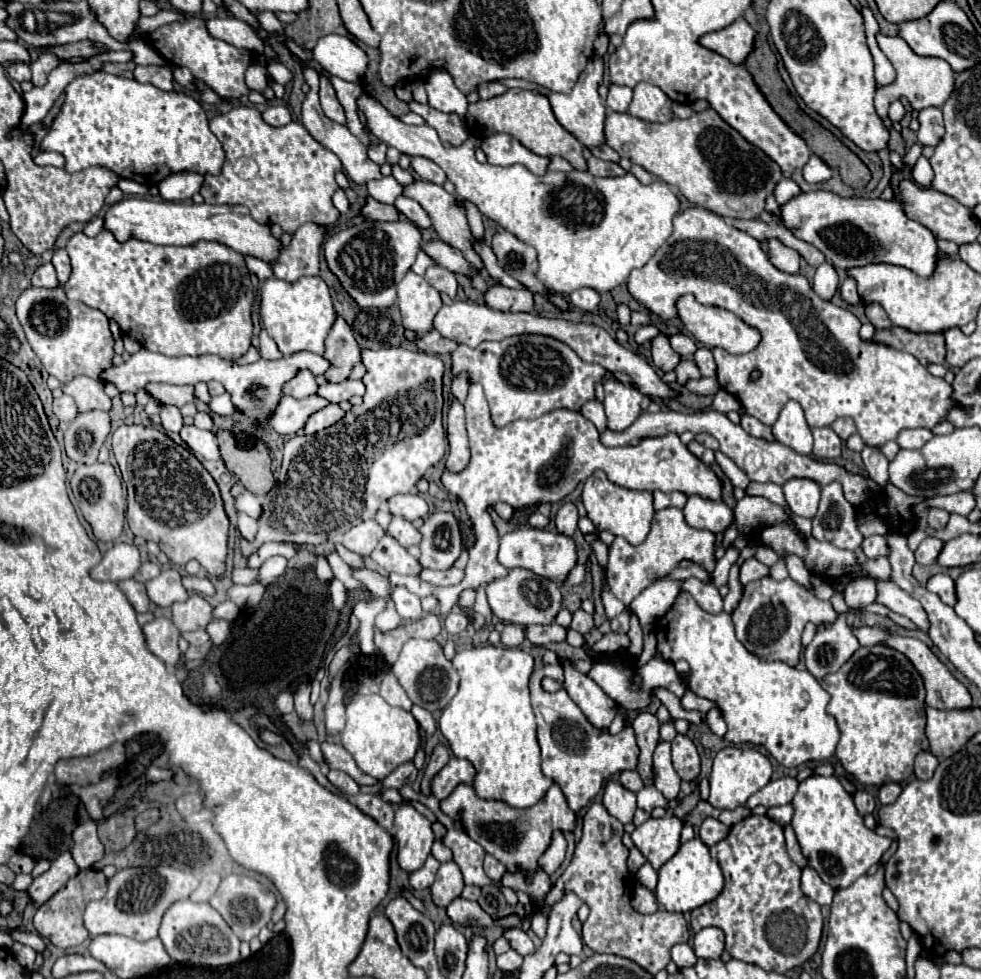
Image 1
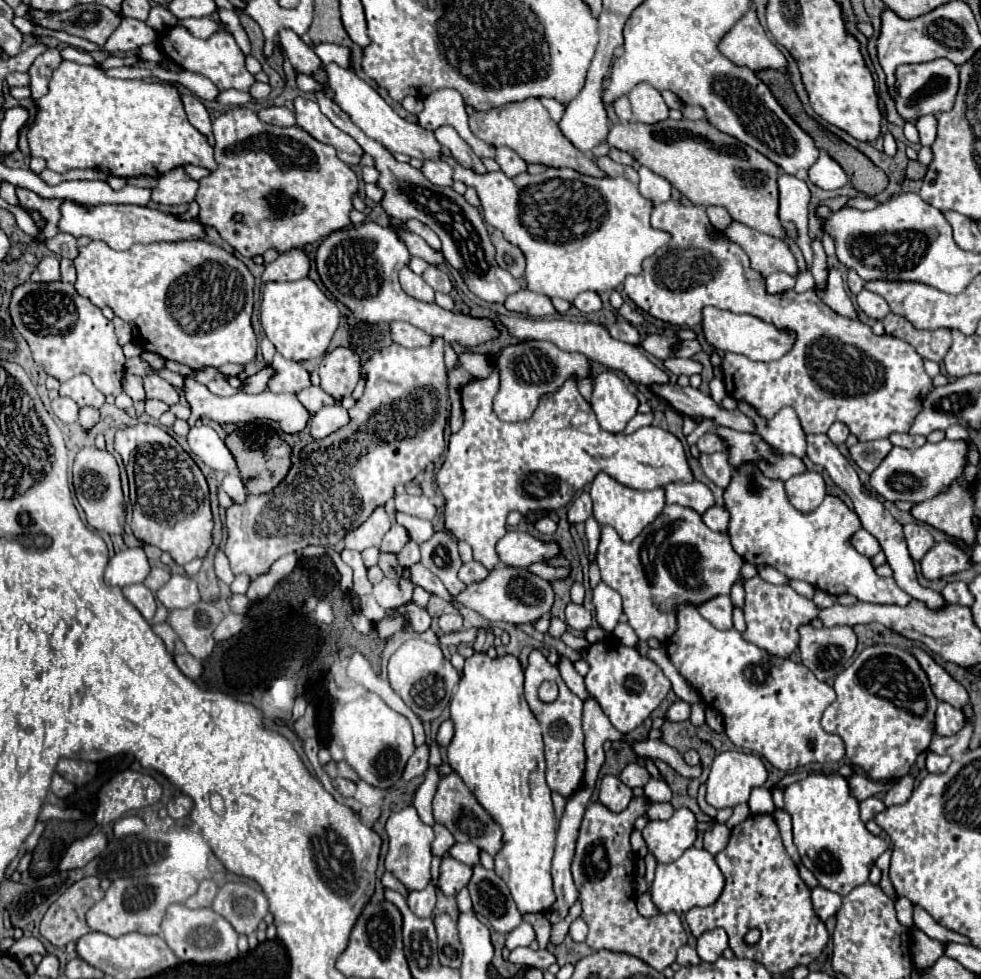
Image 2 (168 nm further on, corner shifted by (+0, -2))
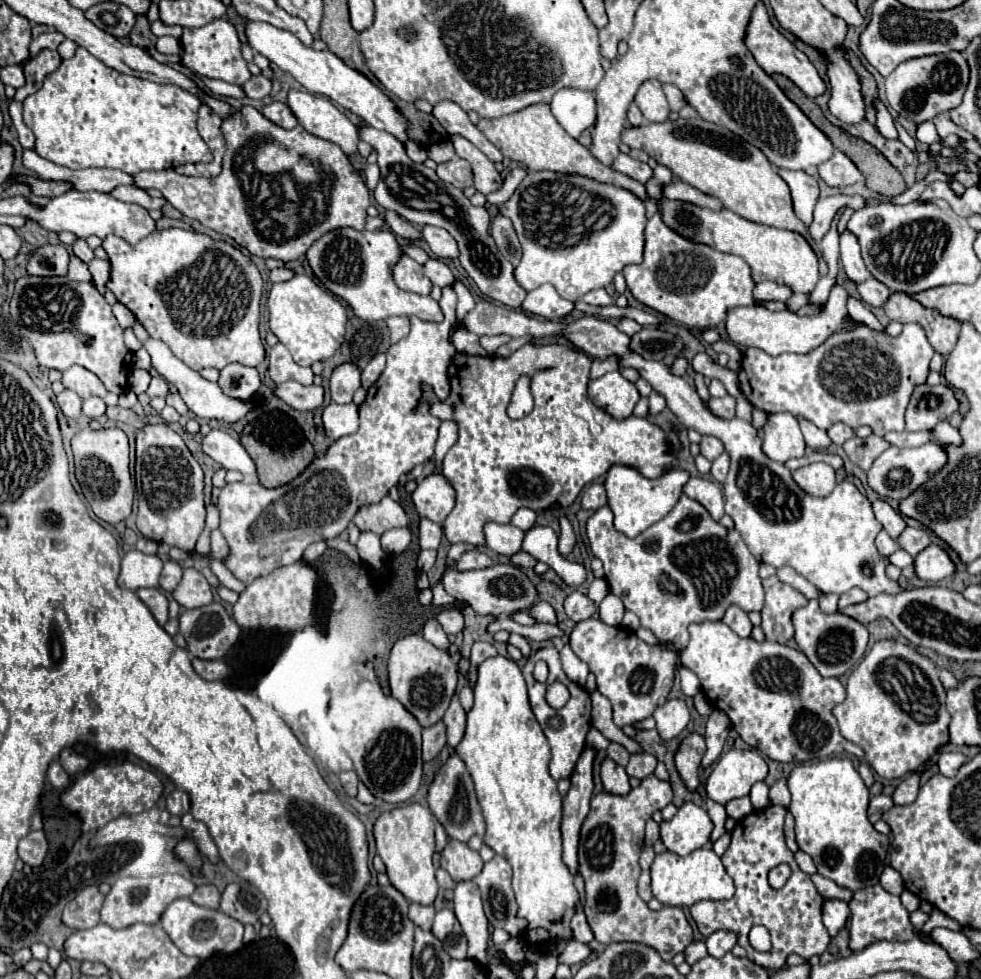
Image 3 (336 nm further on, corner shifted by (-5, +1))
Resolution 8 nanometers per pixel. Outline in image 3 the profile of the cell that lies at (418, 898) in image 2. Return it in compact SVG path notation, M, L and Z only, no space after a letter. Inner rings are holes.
M411 903L409 905L409 919L419 925L421 929L431 929L431 923L433 923L433 917L435 917L435 907L433 905L419 905L419 903Z

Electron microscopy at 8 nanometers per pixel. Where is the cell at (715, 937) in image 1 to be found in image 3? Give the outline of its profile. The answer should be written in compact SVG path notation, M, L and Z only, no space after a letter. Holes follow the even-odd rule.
M715 931L711 933L707 939L705 939L705 945L707 945L707 951L711 957L723 957L727 951L733 949L733 945L737 943L737 935L733 931Z

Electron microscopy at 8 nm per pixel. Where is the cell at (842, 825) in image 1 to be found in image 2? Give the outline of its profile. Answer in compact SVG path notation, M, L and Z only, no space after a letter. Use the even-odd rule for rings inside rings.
M808 774L784 790L784 810L792 818L794 844L802 864L818 878L820 886L846 896L852 888L868 882L870 868L888 848L888 842L866 830L860 820L858 800L850 794L848 778L840 774Z

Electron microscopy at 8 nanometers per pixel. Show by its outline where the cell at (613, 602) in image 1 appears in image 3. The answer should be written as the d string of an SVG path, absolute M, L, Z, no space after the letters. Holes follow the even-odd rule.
M609 593L609 595L599 603L599 617L601 617L601 621L607 623L607 625L613 625L613 627L621 625L623 613L625 613L623 601L621 601L617 595L613 595L613 593Z

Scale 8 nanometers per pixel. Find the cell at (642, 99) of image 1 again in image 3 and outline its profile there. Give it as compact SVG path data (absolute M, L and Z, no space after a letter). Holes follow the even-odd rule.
M645 81L635 95L635 103L647 121L667 121L669 117L669 105L659 81Z

